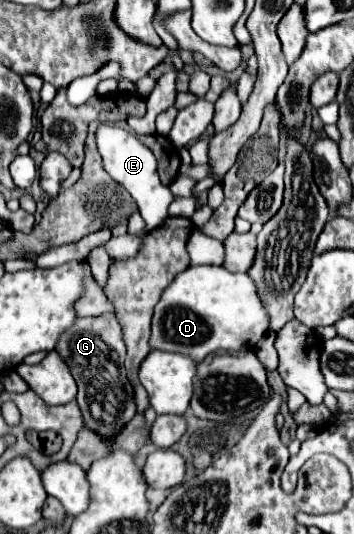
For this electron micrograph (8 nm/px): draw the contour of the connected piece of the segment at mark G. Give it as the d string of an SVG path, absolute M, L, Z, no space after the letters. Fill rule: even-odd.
M103 313L97 317L77 317L75 323L65 333L61 333L55 351L67 363L73 379L77 381L77 403L81 407L85 425L95 433L101 433L103 437L119 433L137 411L133 403L133 387L125 377L125 343L115 313ZM91 405L101 405L103 413L99 417L93 417Z

